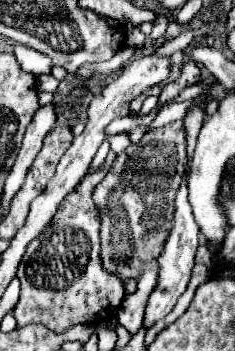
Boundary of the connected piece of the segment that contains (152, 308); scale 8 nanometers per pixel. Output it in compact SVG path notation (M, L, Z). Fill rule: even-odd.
M185 180L177 192L177 200L175 200L175 220L173 220L173 228L171 228L171 234L165 242L165 250L163 254L159 256L159 284L157 288L151 292L149 300L147 300L147 310L145 310L145 318L143 318L143 326L145 328L151 328L159 318L165 318L177 298L185 292L187 284L189 284L189 278L191 278L191 270L195 266L193 258L195 258L195 252L197 252L197 246L199 246L199 228L197 228L197 222L193 218L193 212L191 212L191 206L189 206L189 200L187 200L187 188L185 188Z

